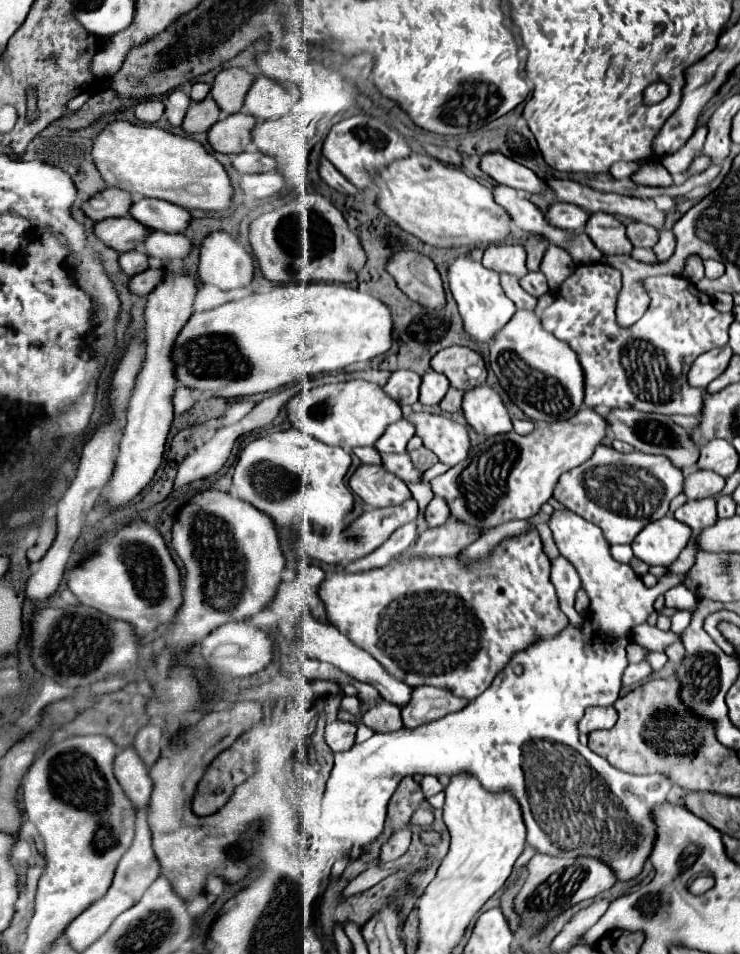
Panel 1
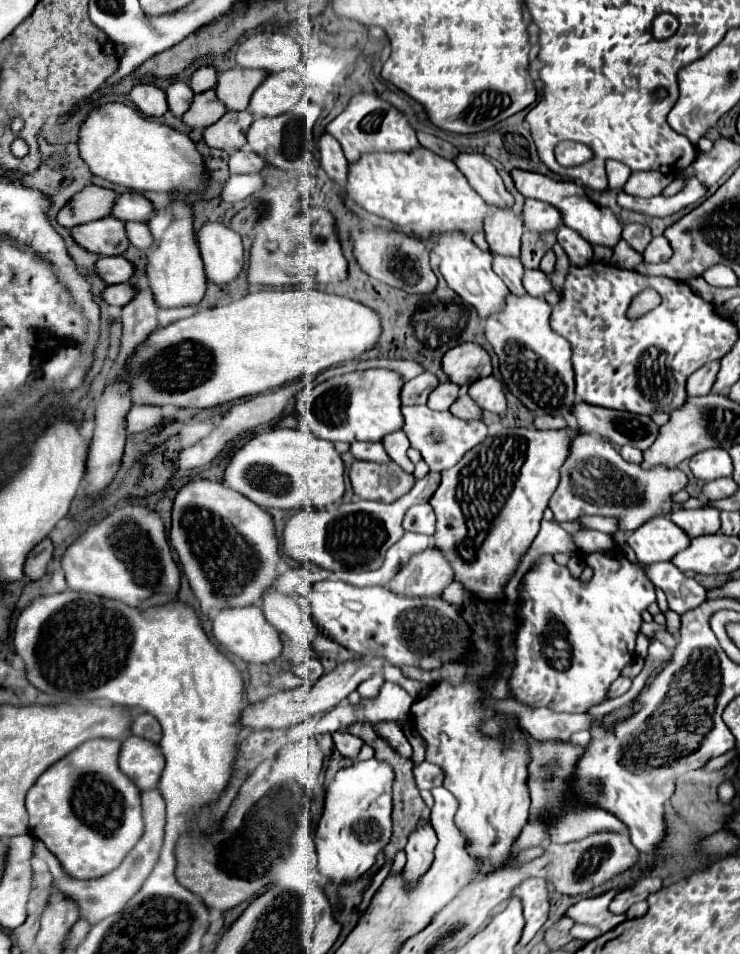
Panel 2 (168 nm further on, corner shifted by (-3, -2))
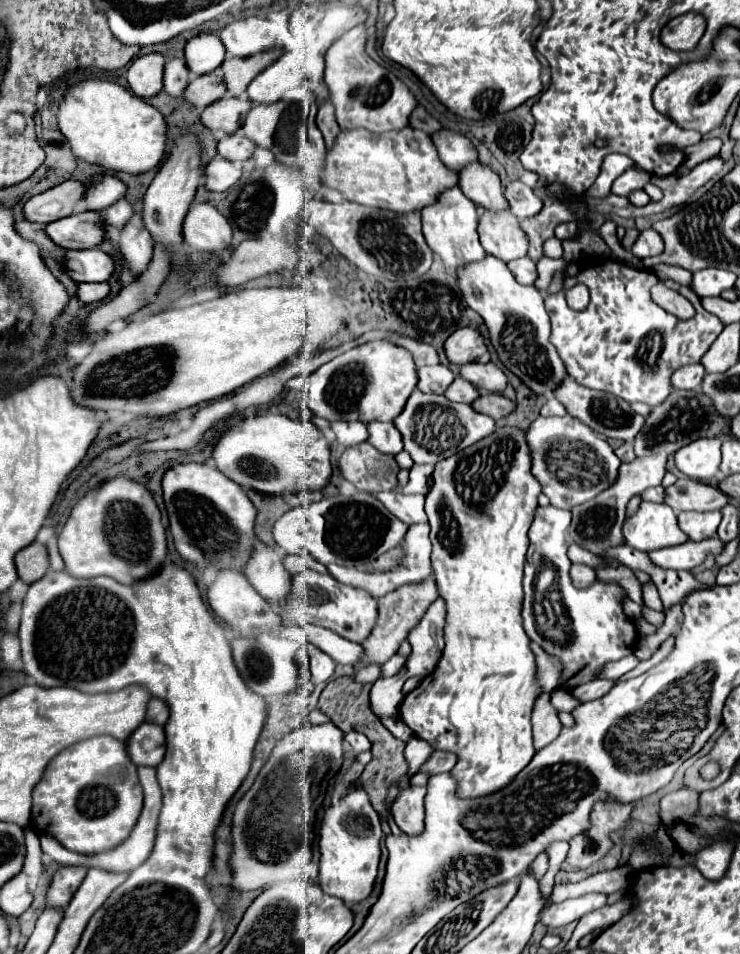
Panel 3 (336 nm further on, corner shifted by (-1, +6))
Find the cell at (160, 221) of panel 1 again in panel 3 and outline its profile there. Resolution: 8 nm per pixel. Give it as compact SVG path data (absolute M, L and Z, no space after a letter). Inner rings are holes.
M99 174L93 176L91 186L87 188L87 206L89 210L103 210L107 206L111 206L113 202L117 202L119 196L123 196L127 190L127 186L111 174Z

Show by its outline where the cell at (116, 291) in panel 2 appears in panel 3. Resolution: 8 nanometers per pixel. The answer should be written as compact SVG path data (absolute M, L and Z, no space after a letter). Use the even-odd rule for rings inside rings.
M79 284L77 286L77 298L83 304L91 304L91 302L101 302L105 296L109 294L109 284Z

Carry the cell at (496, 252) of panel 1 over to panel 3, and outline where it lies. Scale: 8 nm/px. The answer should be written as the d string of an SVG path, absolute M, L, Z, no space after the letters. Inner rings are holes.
M481 160L469 162L459 170L461 190L477 204L487 210L507 210L507 200L503 198L503 186L499 176Z

